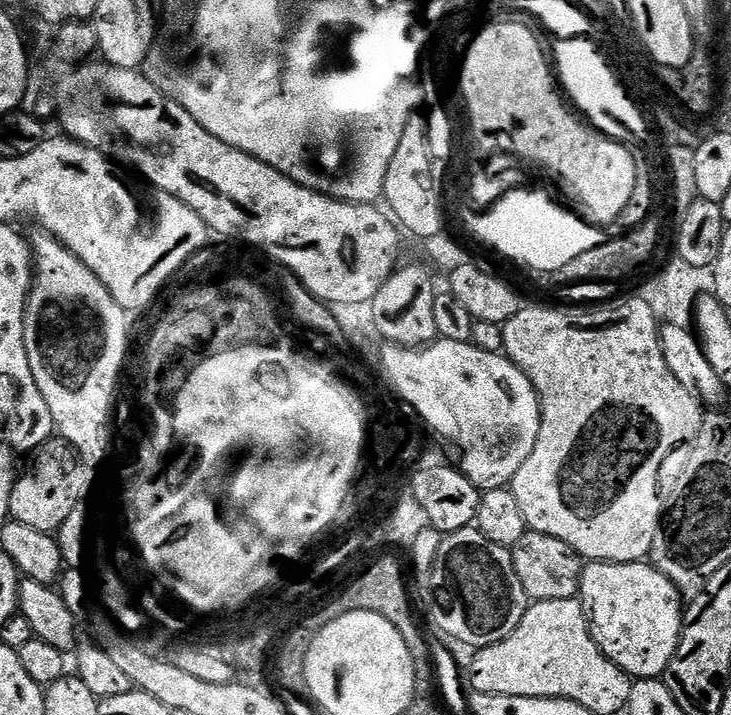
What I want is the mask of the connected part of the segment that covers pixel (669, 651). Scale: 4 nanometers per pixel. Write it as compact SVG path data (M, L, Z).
M605 560L585 563L580 579L578 599L588 617L588 628L596 645L610 662L614 662L625 674L636 680L654 680L663 677L678 650L680 631L684 628L685 605L680 591L651 563L611 564Z

